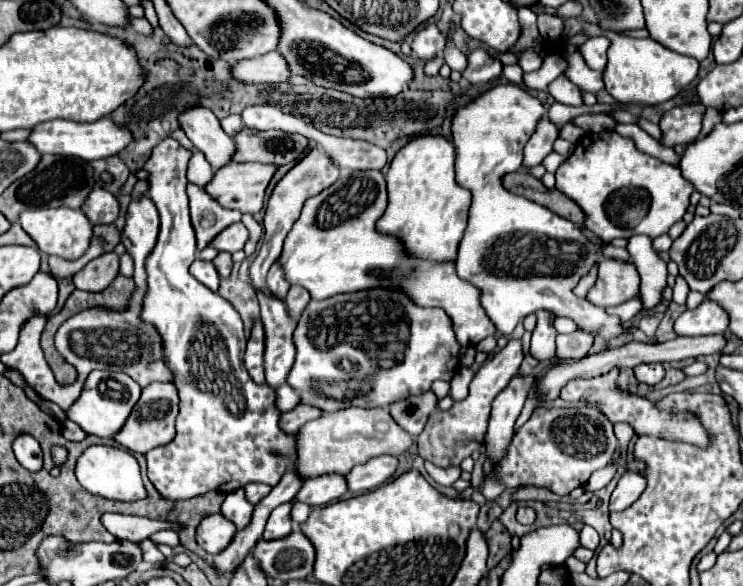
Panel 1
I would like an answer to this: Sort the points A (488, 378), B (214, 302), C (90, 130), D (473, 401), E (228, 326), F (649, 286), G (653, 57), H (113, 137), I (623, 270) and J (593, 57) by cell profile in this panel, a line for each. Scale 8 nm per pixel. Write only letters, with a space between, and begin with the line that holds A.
A D
B E
C H
F
G
I
J

